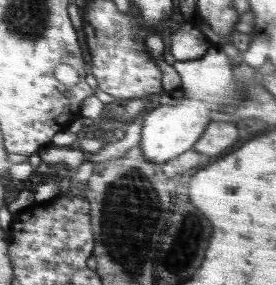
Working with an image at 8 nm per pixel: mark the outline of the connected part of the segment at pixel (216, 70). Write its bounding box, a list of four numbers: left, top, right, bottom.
[139,45,246,165]

